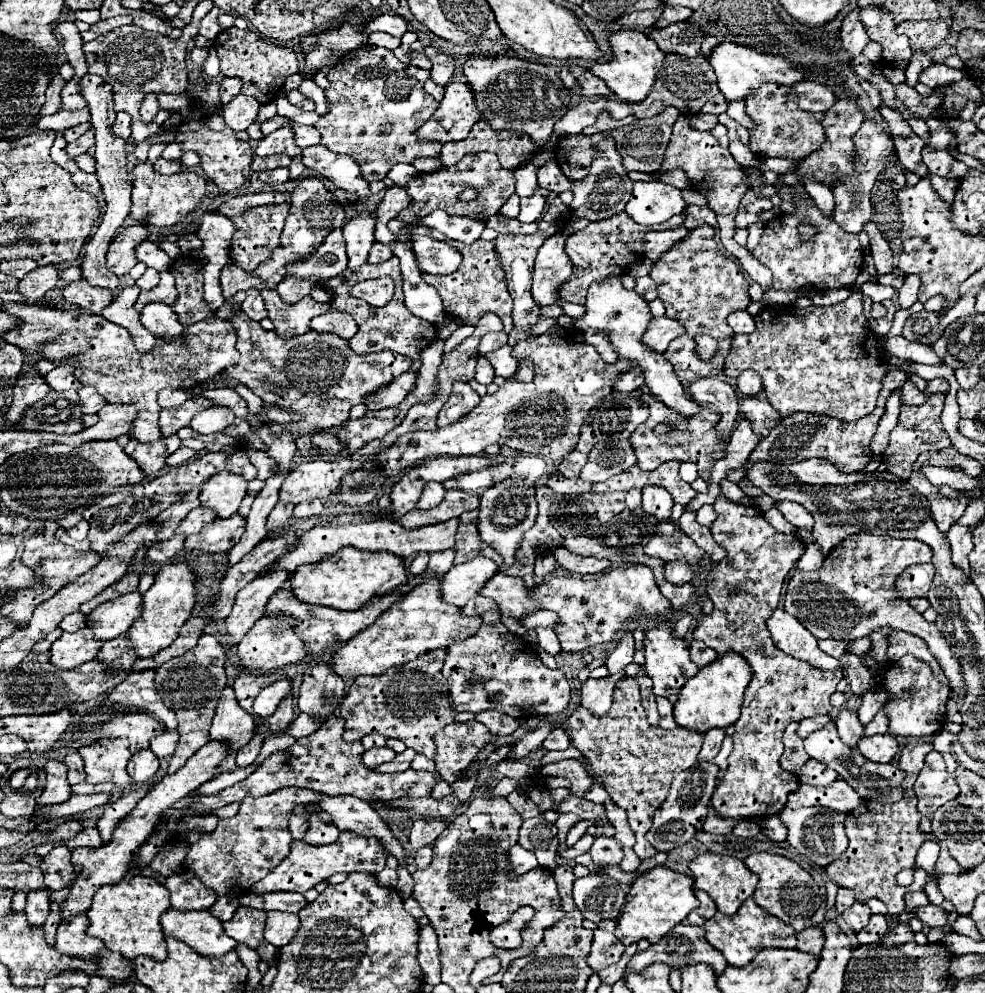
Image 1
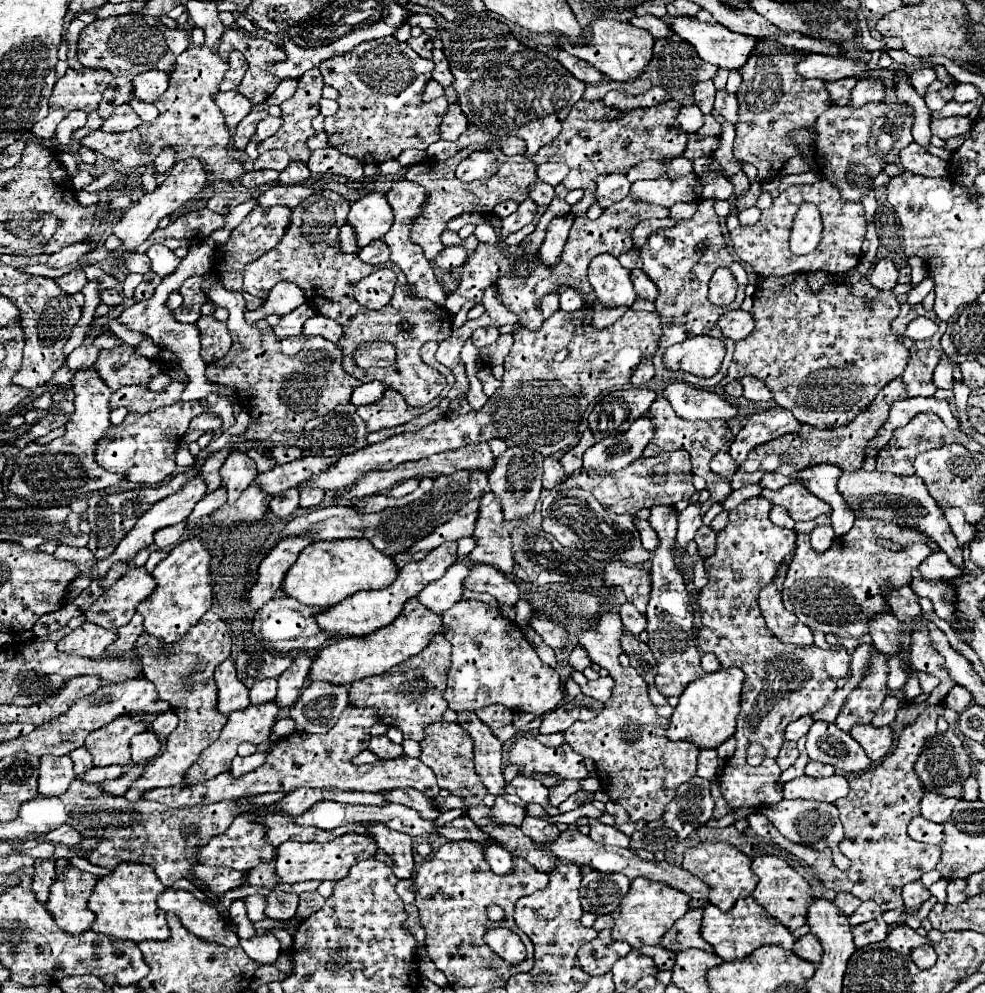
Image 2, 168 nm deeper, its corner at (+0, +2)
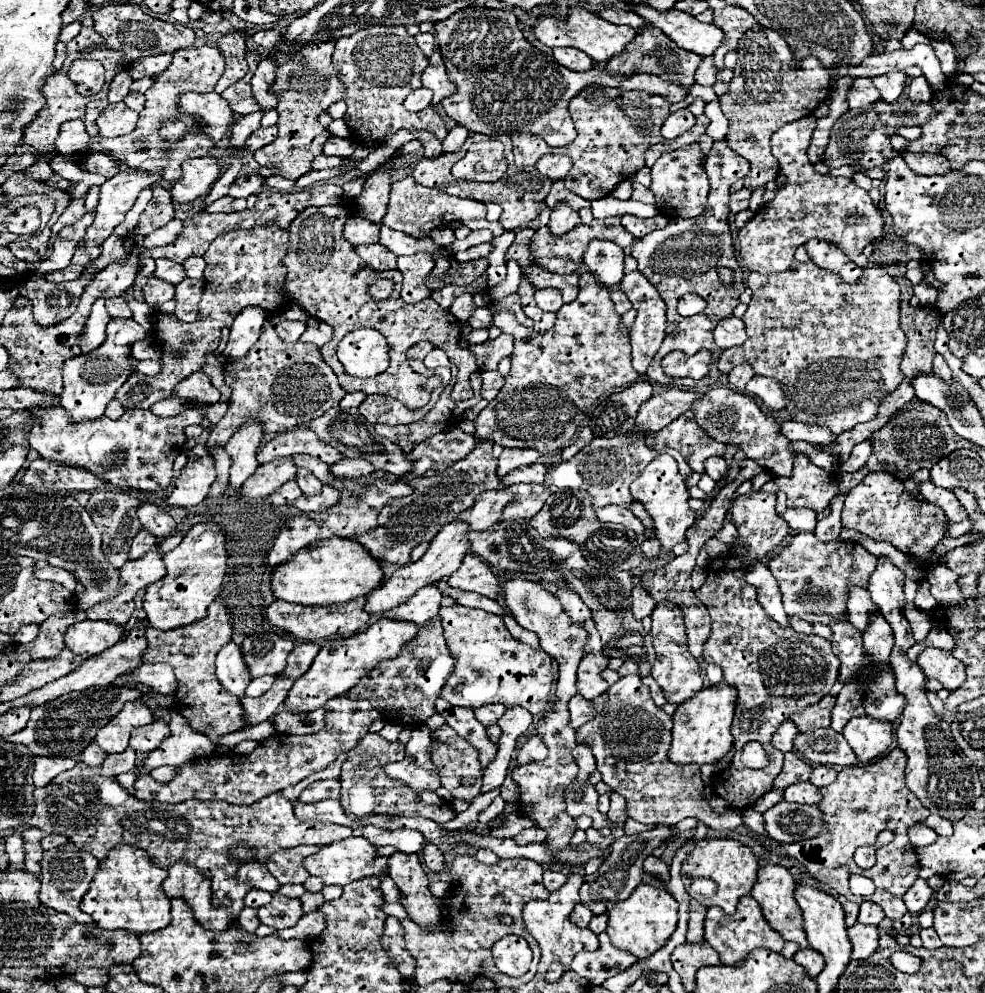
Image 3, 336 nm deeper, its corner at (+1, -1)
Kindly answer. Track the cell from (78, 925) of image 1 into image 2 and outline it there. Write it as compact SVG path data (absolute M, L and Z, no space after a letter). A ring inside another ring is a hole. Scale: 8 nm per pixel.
M69 865L51 885L47 911L67 935L81 935L91 927L95 915L89 911L87 899L91 897L95 883L97 877L93 873Z

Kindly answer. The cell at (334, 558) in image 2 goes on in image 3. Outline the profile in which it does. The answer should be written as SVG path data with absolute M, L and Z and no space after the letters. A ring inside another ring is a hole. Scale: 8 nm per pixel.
M340 536L316 540L306 548L298 550L290 562L282 562L272 570L270 586L276 598L308 604L308 606L332 606L344 604L358 596L370 594L382 582L382 568L376 558L368 554L368 550L358 540L348 540Z

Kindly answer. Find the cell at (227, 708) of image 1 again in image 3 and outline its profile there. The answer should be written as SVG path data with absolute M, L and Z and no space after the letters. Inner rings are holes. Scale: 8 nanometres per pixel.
M228 642L216 656L216 676L220 684L234 696L244 696L250 682L250 670L242 658L242 650L236 642Z

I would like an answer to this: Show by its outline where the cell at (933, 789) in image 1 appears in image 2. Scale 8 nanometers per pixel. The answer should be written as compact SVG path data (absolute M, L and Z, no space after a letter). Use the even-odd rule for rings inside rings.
M925 791L919 805L921 805L921 815L925 819L935 821L935 823L945 823L957 803L959 803L959 799L955 799L955 797L945 797L937 791Z

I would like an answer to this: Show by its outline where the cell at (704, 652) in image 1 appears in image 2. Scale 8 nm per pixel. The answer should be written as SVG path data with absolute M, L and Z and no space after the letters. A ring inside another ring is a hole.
M703 653L701 655L701 667L707 673L713 673L713 671L719 671L721 669L721 663L719 663L719 659L713 653Z

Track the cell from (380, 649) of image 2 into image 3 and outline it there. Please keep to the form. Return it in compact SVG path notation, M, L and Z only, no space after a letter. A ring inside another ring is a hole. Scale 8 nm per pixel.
M378 618L364 632L358 632L348 638L338 636L338 638L326 640L322 650L318 652L318 658L314 658L310 670L306 674L302 674L302 678L298 678L294 682L294 686L290 688L290 692L284 700L284 706L290 712L312 712L316 708L322 708L330 698L342 696L352 686L356 686L358 680L370 672L370 668L378 666L380 660L394 658L400 652L400 648L406 642L410 642L410 638L414 638L416 632L418 632L418 628L412 624Z

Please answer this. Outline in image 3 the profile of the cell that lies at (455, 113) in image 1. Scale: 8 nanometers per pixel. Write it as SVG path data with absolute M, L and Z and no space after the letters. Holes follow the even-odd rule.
M454 126L448 136L442 140L442 146L444 146L444 152L458 152L464 144L464 140L468 138L468 130L462 128L462 126Z

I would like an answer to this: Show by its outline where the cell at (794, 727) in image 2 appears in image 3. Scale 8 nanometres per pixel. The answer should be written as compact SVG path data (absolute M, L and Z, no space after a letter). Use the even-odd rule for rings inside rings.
M790 720L782 722L782 726L772 736L772 746L778 748L778 750L782 750L782 752L790 752L792 746L794 746L796 732L798 732L798 728Z

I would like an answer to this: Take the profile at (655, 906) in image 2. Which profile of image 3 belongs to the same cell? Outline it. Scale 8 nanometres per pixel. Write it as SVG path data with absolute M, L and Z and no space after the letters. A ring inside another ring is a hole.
M640 884L628 900L614 904L608 912L608 928L606 934L610 936L612 944L620 950L634 954L636 958L648 958L656 950L660 950L672 936L678 924L678 902L674 896L660 886L654 884Z

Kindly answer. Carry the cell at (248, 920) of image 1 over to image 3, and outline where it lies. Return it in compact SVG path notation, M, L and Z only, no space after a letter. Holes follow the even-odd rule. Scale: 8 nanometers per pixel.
M250 890L250 894L246 894L246 898L244 898L244 902L246 902L246 906L250 906L250 908L260 908L260 906L266 906L268 902L270 902L270 898L272 898L272 894L270 892L262 892L262 890Z

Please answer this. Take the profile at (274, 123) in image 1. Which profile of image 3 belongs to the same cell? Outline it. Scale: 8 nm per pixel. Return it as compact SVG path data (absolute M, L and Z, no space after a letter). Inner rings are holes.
M276 126L258 128L258 130L248 138L246 150L248 150L250 154L254 154L258 148L262 148L262 146L266 146L266 144L272 144L274 138L276 138L276 134L278 134L278 128L276 128Z

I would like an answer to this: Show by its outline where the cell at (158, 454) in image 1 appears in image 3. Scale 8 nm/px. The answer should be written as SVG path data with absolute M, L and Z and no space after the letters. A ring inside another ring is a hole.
M36 406L30 412L34 416L34 424L28 432L30 448L42 458L84 468L104 482L142 492L168 488L174 458L184 450L184 426L202 424L202 412L196 408L188 408L172 418L158 418L150 410L134 408L126 410L118 420L100 416L88 422L74 422L62 406Z

